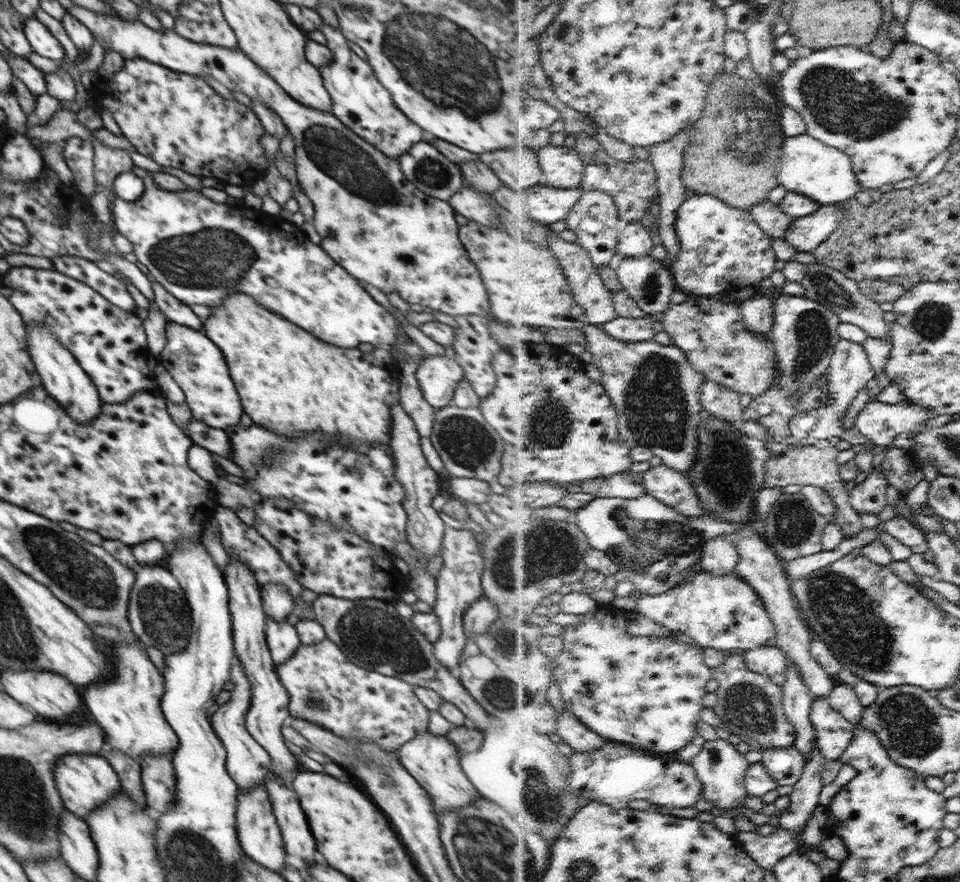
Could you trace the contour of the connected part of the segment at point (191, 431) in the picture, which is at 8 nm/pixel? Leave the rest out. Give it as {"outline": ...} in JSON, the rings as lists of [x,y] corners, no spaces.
{"outline":[[[191,419],[186,425],[185,433],[192,439],[194,446],[202,447],[227,459],[231,458],[232,445],[225,430],[215,429]]]}

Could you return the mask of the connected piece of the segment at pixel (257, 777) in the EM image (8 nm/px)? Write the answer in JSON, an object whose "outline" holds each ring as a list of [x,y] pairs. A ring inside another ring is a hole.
{"outline":[[[234,656],[232,662],[232,672],[230,672],[230,682],[234,684],[231,690],[231,697],[228,702],[221,704],[219,709],[211,716],[212,728],[217,737],[222,741],[227,752],[226,768],[232,780],[237,784],[240,791],[247,791],[257,784],[265,782],[267,774],[271,772],[273,760],[270,755],[254,740],[254,737],[246,728],[246,713],[251,705],[252,691],[251,684],[244,674],[243,664]]]}

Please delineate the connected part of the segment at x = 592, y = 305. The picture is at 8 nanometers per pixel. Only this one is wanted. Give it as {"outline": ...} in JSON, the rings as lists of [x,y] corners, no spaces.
{"outline":[[[548,225],[549,229],[549,242],[551,242],[551,249],[556,253],[556,256],[560,259],[561,265],[565,268],[568,280],[575,292],[577,301],[584,306],[588,320],[590,323],[602,326],[608,321],[616,320],[619,317],[614,292],[604,284],[604,278],[600,276],[598,271],[599,267],[593,261],[590,252],[586,250],[586,247],[578,242],[572,242],[564,240],[561,229],[557,225]]]}

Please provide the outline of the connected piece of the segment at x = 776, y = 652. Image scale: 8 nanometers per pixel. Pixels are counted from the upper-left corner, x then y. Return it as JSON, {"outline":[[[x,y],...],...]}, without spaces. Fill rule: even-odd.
{"outline":[[[763,646],[746,650],[744,653],[744,662],[752,672],[767,674],[770,677],[778,672],[783,672],[787,677],[789,669],[789,658],[787,654],[779,647]]]}

